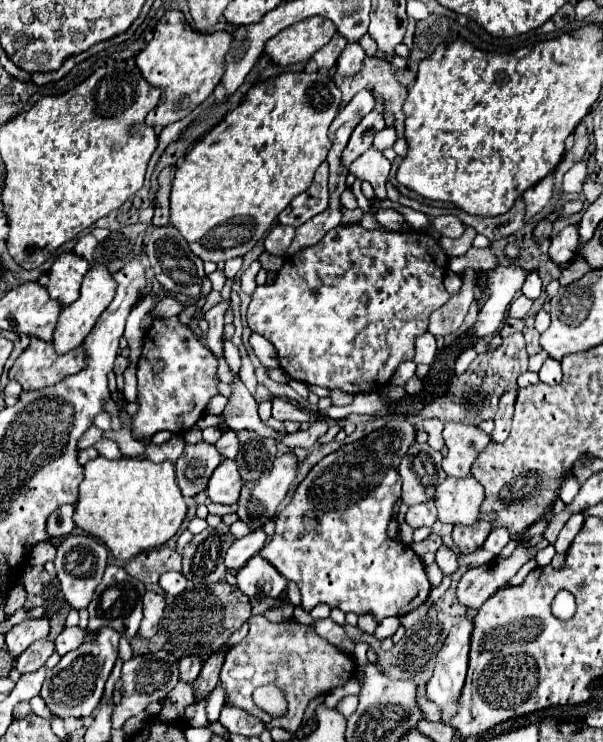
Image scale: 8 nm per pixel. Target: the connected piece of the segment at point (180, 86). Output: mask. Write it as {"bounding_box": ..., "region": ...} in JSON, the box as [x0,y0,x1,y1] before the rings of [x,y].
{"bounding_box":[136,9,232,127],"region":[[[168,9],[154,29],[154,39],[136,57],[136,65],[142,71],[144,79],[150,85],[162,89],[160,103],[148,113],[146,123],[152,127],[156,125],[166,127],[190,115],[202,101],[206,101],[212,95],[214,87],[222,81],[224,57],[230,47],[232,47],[230,33],[226,31],[200,33],[186,23],[182,11]]]}

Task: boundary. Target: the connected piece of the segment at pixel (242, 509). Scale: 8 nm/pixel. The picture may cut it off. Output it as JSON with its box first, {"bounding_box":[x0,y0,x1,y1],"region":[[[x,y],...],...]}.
{"bounding_box":[238,451,298,529],"region":[[[288,451],[276,457],[272,469],[264,471],[260,479],[248,481],[238,499],[238,517],[252,529],[260,527],[260,519],[272,519],[296,479],[298,463],[298,457]]]}

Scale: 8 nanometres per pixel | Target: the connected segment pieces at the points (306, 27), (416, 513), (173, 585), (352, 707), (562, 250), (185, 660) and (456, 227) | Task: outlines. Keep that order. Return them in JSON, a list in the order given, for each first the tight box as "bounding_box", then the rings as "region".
[{"bounding_box":[264,15,336,65],"region":[[[314,15],[300,23],[294,23],[274,35],[268,43],[264,53],[278,65],[290,65],[308,61],[318,49],[330,43],[334,37],[336,27],[326,17]]]},{"bounding_box":[406,499,436,529],"region":[[[432,499],[426,501],[426,503],[420,503],[420,505],[412,505],[412,507],[408,507],[408,511],[406,511],[406,523],[408,523],[412,529],[422,527],[422,525],[432,527],[434,521],[436,521],[436,505],[434,505]]]},{"bounding_box":[158,571,188,595],"region":[[[172,571],[172,573],[164,573],[158,583],[160,583],[160,587],[164,589],[166,595],[178,595],[178,593],[182,593],[186,589],[188,579],[182,573]]]},{"bounding_box":[336,695,358,719],"region":[[[346,695],[346,697],[342,697],[340,699],[340,703],[336,705],[336,709],[344,715],[344,717],[347,719],[354,713],[358,706],[358,697],[356,695]]]},{"bounding_box":[550,225,580,265],"region":[[[566,225],[554,239],[550,245],[550,259],[558,265],[566,265],[576,257],[580,245],[580,235],[578,235],[578,227],[576,225]]]},{"bounding_box":[180,657,202,683],"region":[[[182,657],[180,659],[180,681],[192,683],[202,669],[202,659],[200,657]]]},{"bounding_box":[430,215,464,239],"region":[[[440,215],[434,217],[430,223],[442,237],[450,237],[450,239],[458,239],[464,233],[464,225],[460,223],[460,219],[456,215]]]}]

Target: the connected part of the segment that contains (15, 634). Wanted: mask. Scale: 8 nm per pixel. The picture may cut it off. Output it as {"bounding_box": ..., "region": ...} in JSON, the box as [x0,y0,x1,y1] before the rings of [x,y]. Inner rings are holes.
{"bounding_box":[6,617,48,657],"region":[[[48,617],[24,619],[6,633],[6,647],[12,657],[18,657],[30,643],[48,635]]]}

